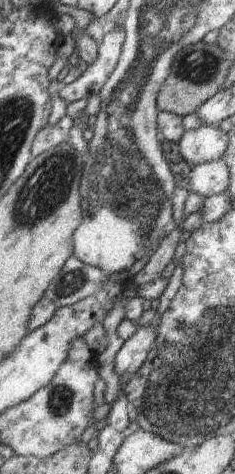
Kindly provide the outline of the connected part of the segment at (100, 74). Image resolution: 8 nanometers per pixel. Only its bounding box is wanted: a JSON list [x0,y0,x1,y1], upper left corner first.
[58,26,124,104]

